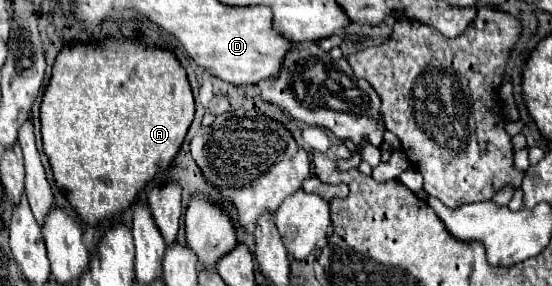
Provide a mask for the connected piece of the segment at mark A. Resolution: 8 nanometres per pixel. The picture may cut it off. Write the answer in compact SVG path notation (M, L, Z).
M105 38L101 44L73 42L73 46L65 46L57 54L57 60L53 64L51 80L49 80L49 84L45 88L45 94L43 94L43 102L41 102L43 150L45 150L45 154L51 162L57 186L67 194L67 200L71 202L71 206L77 210L77 214L81 216L83 222L95 224L95 222L113 218L115 214L127 210L131 206L131 202L135 200L139 188L143 188L159 170L165 170L173 162L173 158L177 156L177 150L183 144L183 138L185 138L185 134L187 134L187 130L193 122L193 116L195 116L195 102L193 102L193 92L191 92L191 86L189 86L189 80L187 80L187 72L179 64L179 60L175 58L175 52L171 48L145 44L141 38L137 38L137 40Z

